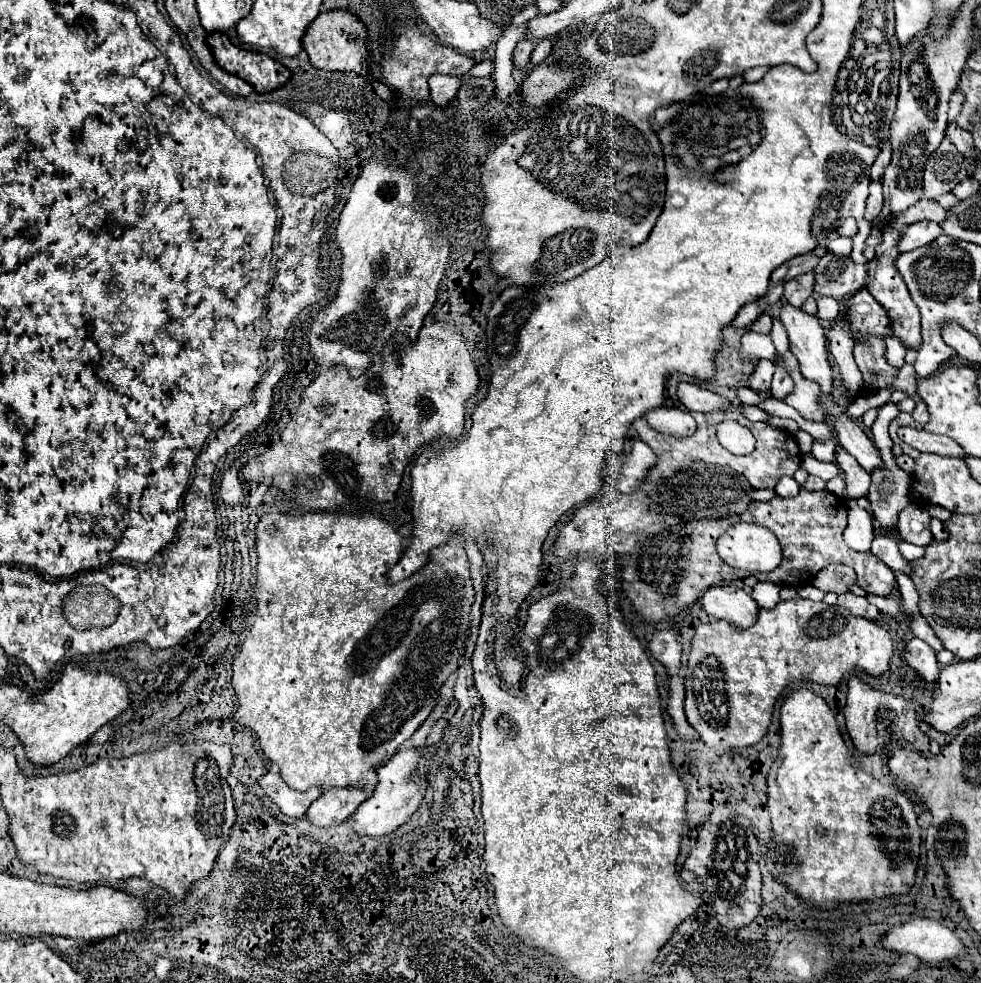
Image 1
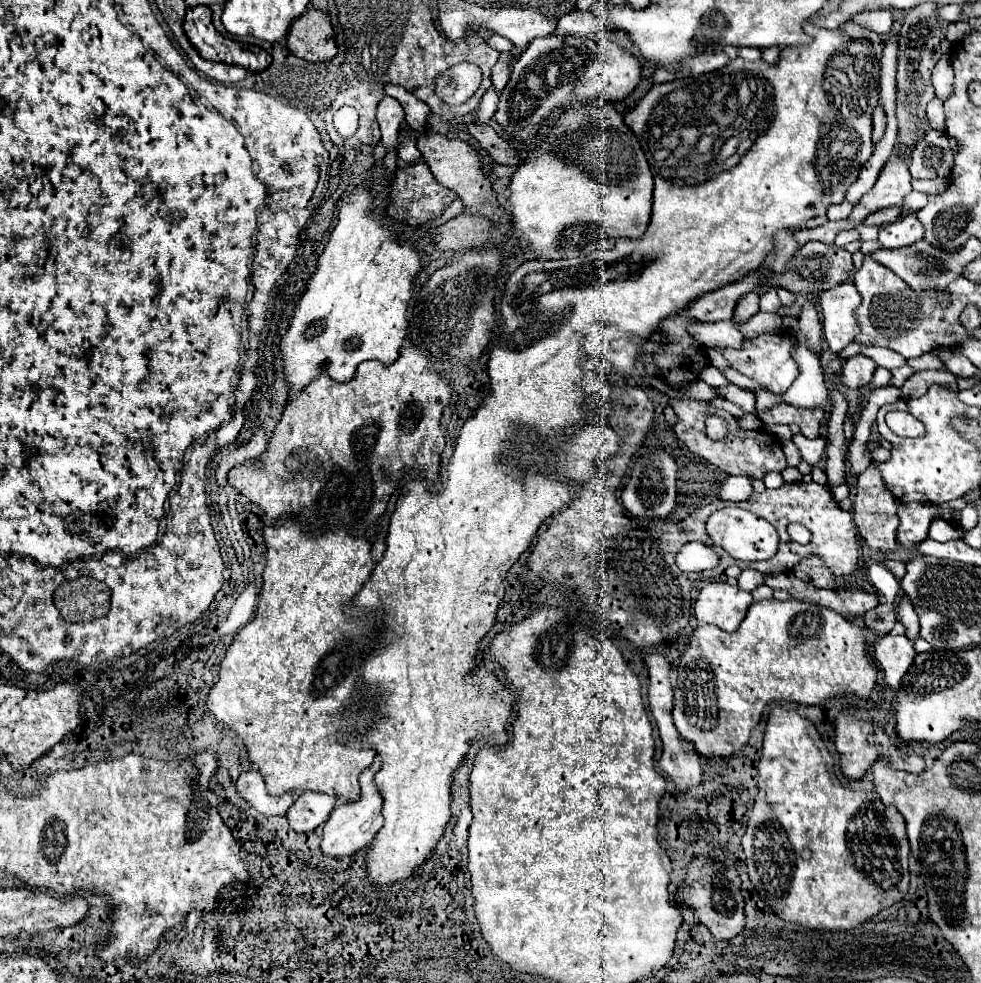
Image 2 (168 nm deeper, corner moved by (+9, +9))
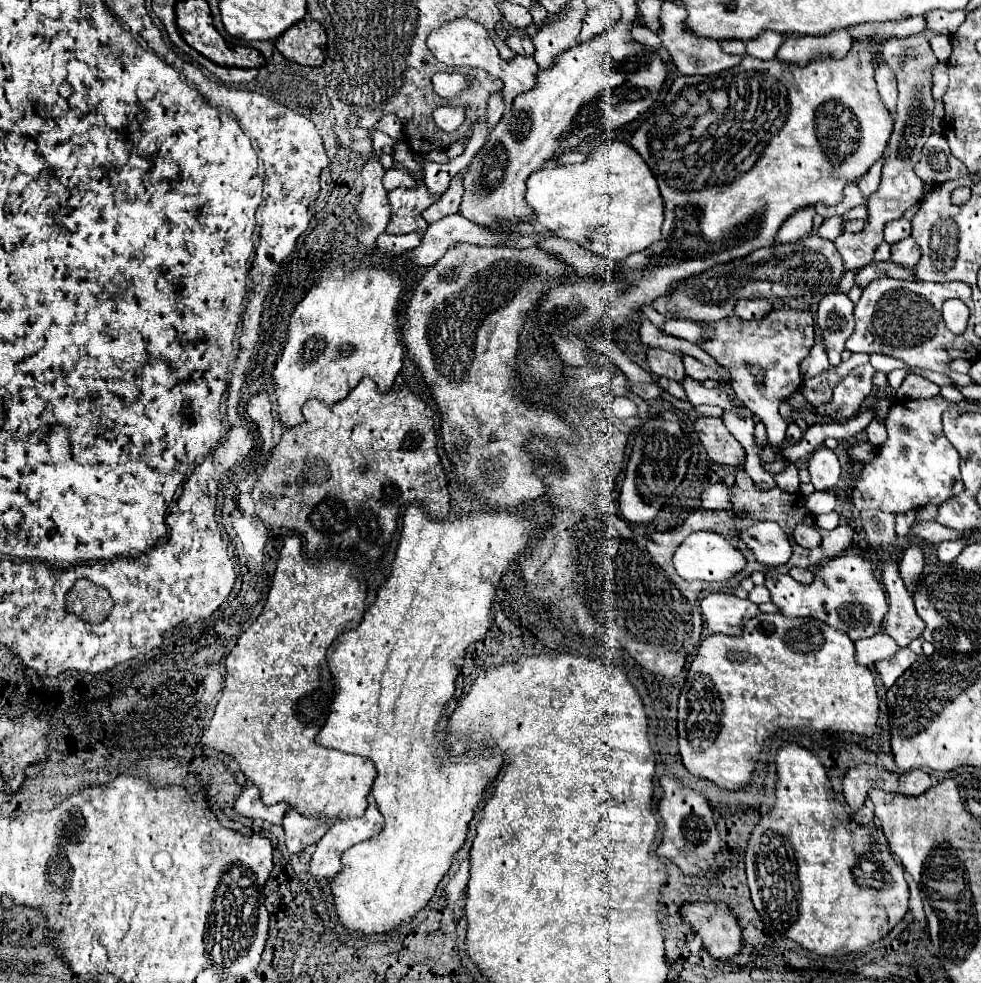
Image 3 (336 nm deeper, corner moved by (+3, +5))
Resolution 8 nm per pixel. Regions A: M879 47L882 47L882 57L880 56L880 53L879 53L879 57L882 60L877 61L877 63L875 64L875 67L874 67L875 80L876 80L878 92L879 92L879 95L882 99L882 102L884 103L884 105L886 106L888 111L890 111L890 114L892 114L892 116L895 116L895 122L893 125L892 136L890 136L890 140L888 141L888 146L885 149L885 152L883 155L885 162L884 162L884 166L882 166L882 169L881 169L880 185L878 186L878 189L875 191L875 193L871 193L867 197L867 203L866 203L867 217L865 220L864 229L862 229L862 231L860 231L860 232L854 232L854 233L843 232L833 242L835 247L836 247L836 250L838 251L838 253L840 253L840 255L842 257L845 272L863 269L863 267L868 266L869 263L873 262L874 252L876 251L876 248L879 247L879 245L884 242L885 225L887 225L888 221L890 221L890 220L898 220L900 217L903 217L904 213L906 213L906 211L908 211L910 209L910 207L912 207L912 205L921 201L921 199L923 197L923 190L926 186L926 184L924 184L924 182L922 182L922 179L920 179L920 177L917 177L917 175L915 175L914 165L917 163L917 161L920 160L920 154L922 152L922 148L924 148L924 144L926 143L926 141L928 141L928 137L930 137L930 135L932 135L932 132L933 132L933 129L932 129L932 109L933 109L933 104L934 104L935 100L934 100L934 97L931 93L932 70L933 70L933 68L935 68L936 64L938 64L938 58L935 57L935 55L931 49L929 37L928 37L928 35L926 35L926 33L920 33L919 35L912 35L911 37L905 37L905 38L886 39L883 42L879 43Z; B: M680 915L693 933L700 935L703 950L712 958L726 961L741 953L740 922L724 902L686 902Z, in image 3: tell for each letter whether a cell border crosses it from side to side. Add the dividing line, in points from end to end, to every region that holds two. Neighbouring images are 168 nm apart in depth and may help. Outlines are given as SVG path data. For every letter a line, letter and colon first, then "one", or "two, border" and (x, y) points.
A: two, border (881, 60), (888, 66), (896, 79), (898, 96), (894, 109), (895, 115)
B: one

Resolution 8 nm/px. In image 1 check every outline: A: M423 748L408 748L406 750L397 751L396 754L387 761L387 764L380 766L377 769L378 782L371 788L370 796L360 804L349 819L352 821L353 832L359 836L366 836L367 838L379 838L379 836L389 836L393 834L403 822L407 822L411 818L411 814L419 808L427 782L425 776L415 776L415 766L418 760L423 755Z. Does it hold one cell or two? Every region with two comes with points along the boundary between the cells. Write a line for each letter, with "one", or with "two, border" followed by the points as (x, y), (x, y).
A: one

